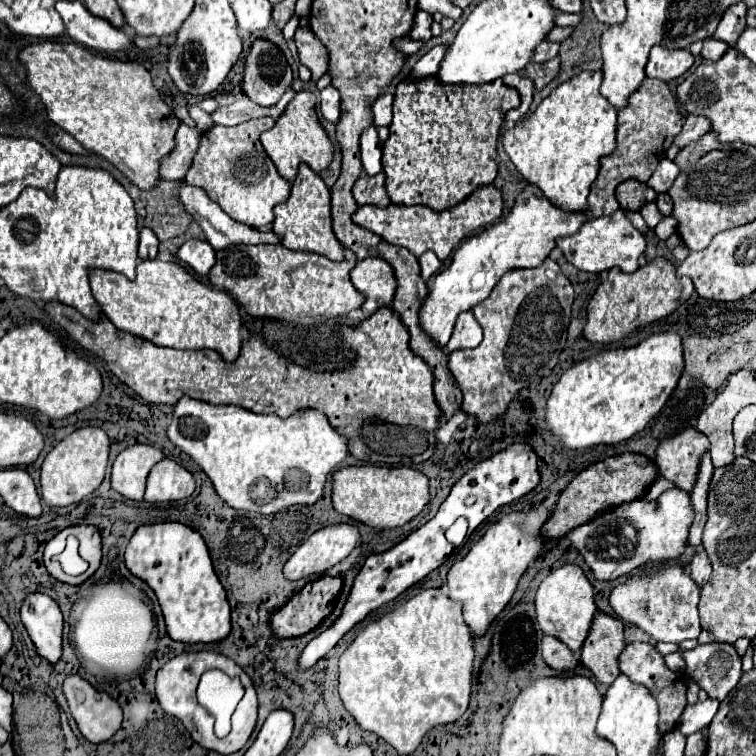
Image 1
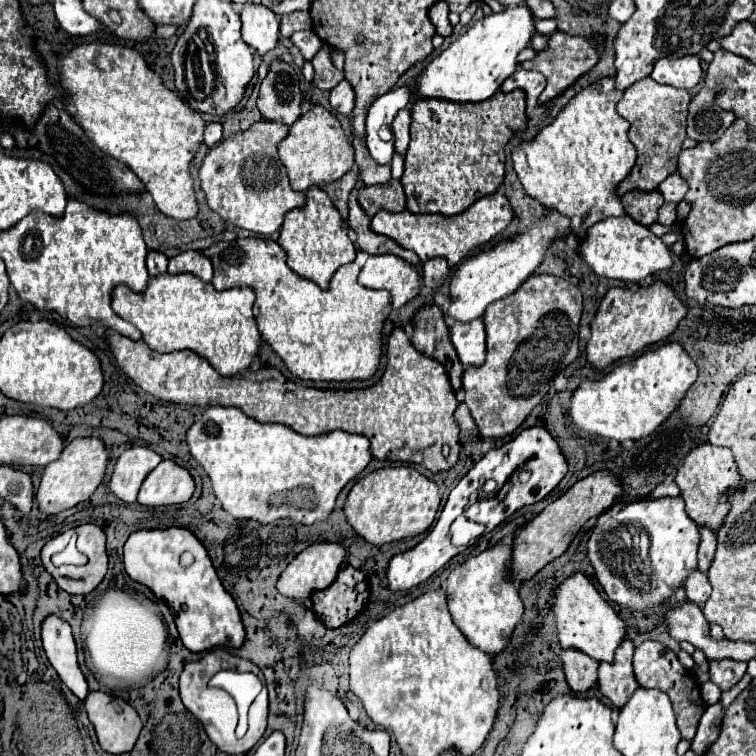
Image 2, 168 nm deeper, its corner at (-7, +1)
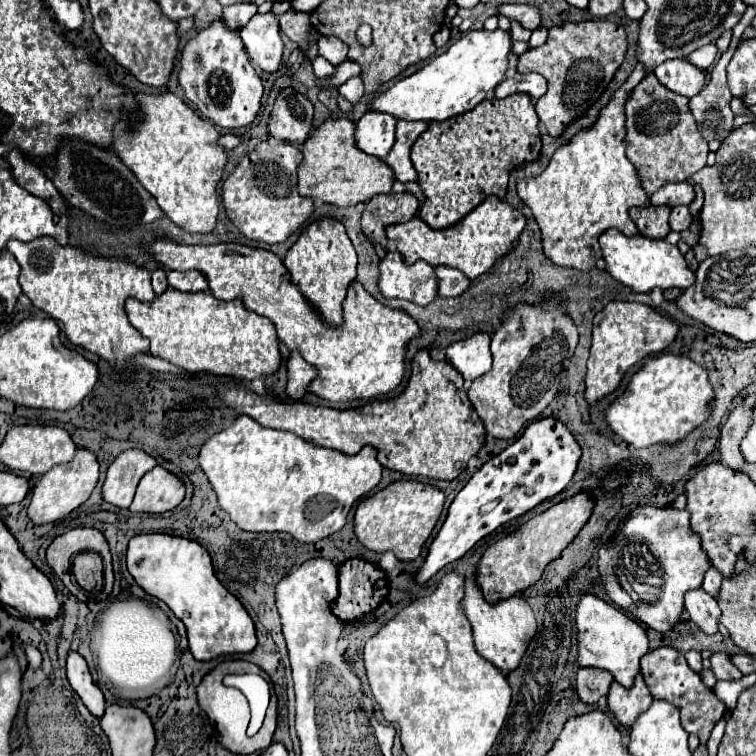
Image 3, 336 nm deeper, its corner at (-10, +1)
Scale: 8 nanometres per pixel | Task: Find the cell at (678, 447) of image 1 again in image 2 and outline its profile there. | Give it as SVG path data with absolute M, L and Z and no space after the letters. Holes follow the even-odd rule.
M703 443L689 451L689 455L685 457L683 465L679 467L679 471L675 475L675 483L681 489L681 497L685 501L687 515L699 527L707 527L713 533L719 531L719 527L723 525L723 521L729 513L729 507L731 507L727 501L729 489L737 489L737 491L745 489L745 481L741 479L741 475L737 471L731 451L727 447L717 447L717 445L709 445L709 443Z

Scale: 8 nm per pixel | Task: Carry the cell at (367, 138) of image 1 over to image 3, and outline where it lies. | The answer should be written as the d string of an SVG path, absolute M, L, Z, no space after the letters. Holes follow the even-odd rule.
M368 111L356 123L356 145L368 155L384 159L394 145L394 131L396 121L390 113Z

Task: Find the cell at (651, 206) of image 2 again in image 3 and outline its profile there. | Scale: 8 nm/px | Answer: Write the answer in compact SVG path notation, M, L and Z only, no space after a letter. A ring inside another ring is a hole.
M632 207L630 209L630 217L638 227L638 233L650 239L664 239L670 231L668 225L668 215L670 215L670 207Z

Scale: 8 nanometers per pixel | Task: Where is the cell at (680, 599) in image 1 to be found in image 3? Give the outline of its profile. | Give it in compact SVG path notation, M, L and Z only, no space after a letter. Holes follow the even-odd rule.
M720 651L720 653L712 653L710 655L710 663L712 663L712 671L716 675L716 679L740 679L742 673L740 669L732 663L732 655L728 651Z

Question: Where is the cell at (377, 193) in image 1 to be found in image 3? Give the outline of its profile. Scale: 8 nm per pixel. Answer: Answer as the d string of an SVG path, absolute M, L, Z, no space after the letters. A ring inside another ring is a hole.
M390 193L390 195L374 195L362 213L362 229L364 233L386 249L388 239L384 233L386 225L410 221L416 215L418 199L412 193Z

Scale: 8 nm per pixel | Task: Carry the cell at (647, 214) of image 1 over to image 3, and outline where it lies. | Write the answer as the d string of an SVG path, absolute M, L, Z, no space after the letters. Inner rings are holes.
M672 207L672 213L670 213L670 227L672 227L672 231L688 229L690 221L692 221L692 215L690 215L688 207Z

